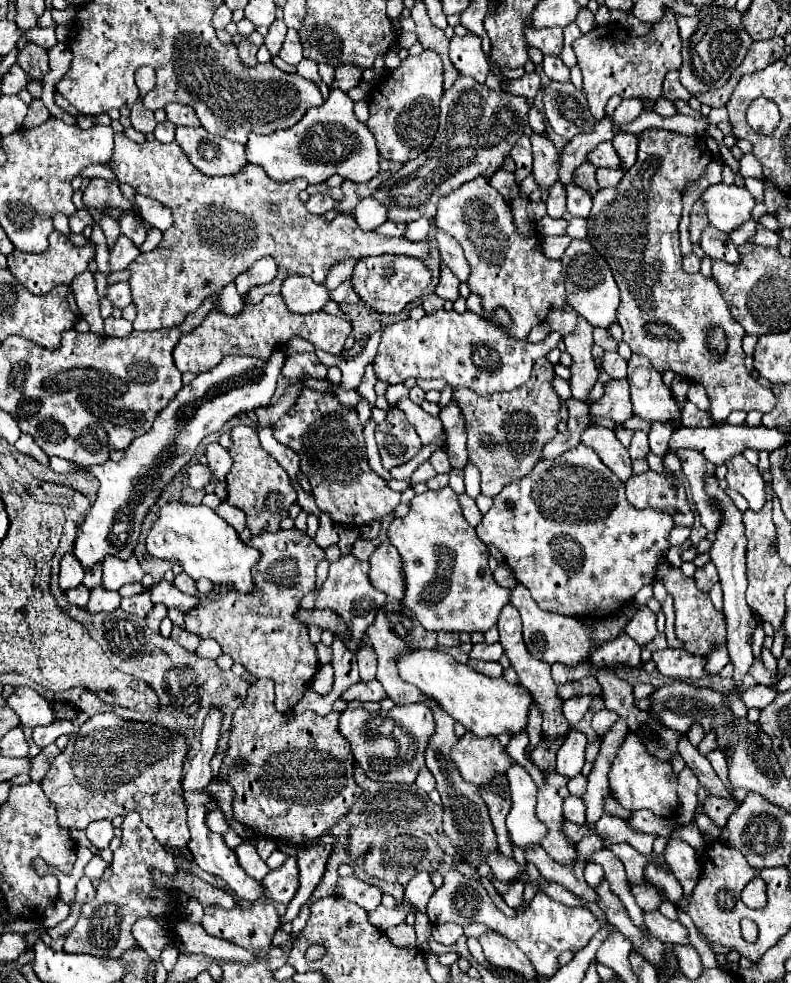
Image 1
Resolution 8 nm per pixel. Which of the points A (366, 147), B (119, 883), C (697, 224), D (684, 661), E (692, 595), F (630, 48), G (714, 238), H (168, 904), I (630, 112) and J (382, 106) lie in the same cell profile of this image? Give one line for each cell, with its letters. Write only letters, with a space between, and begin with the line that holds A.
A
B H
C
D
E
F
G
I
J

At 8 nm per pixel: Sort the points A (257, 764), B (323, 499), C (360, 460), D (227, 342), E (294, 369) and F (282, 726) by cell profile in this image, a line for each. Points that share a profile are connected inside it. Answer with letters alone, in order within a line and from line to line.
A F
B C
D
E

